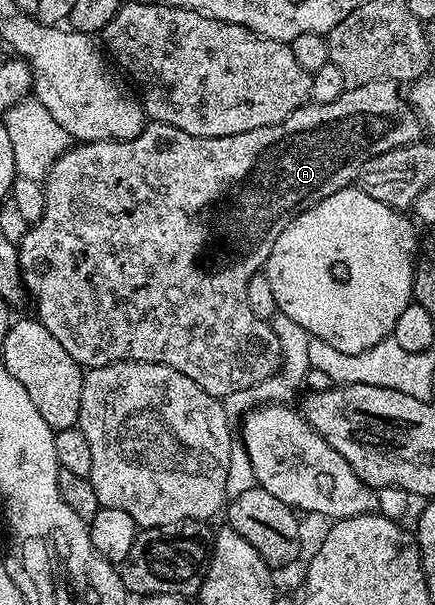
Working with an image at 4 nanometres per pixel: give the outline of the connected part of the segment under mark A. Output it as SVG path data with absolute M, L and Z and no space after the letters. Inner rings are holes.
M376 80L375 82L367 82L358 88L346 88L342 96L335 98L335 102L327 102L326 104L314 104L310 102L304 104L299 110L295 110L287 118L283 118L281 124L263 126L259 130L251 130L243 134L231 134L230 136L192 136L191 134L187 134L187 130L179 130L170 124L149 122L146 123L144 130L142 130L138 136L130 140L95 140L92 142L74 143L49 168L49 172L43 181L45 190L43 214L26 230L25 236L21 239L17 250L17 262L21 265L21 283L25 285L28 299L30 301L33 299L33 304L37 307L37 312L35 312L36 319L40 320L43 326L47 326L47 330L51 330L51 334L55 334L55 338L59 338L59 346L63 346L63 350L67 350L67 354L71 354L71 358L75 358L75 362L81 365L82 369L85 370L98 368L99 366L107 366L108 364L115 363L116 360L138 360L139 362L162 364L163 366L171 366L175 370L179 370L179 374L187 374L187 378L191 378L191 382L195 382L203 390L207 390L207 394L218 398L235 394L235 390L247 390L251 386L255 386L259 382L271 378L281 368L279 338L273 333L273 326L270 321L260 320L258 316L251 314L251 306L247 306L247 282L252 276L258 275L258 273L264 269L267 258L271 254L271 250L275 246L279 234L288 224L292 224L293 219L297 217L300 212L306 212L308 208L315 206L323 198L327 198L339 190L350 187L350 185L356 181L358 170L360 170L372 156L378 156L387 150L398 148L399 146L418 139L417 128L419 121L417 113L410 108L409 101L403 95L402 89L400 92L397 88L400 87L392 80Z

